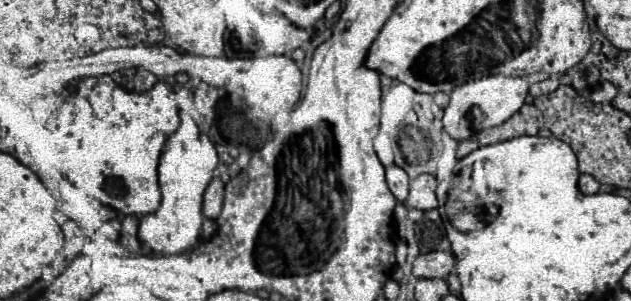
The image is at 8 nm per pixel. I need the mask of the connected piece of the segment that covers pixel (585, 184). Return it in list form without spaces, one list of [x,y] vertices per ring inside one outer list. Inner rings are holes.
[[[580,175],[578,187],[582,193],[598,193],[600,191],[600,183],[592,175]]]

